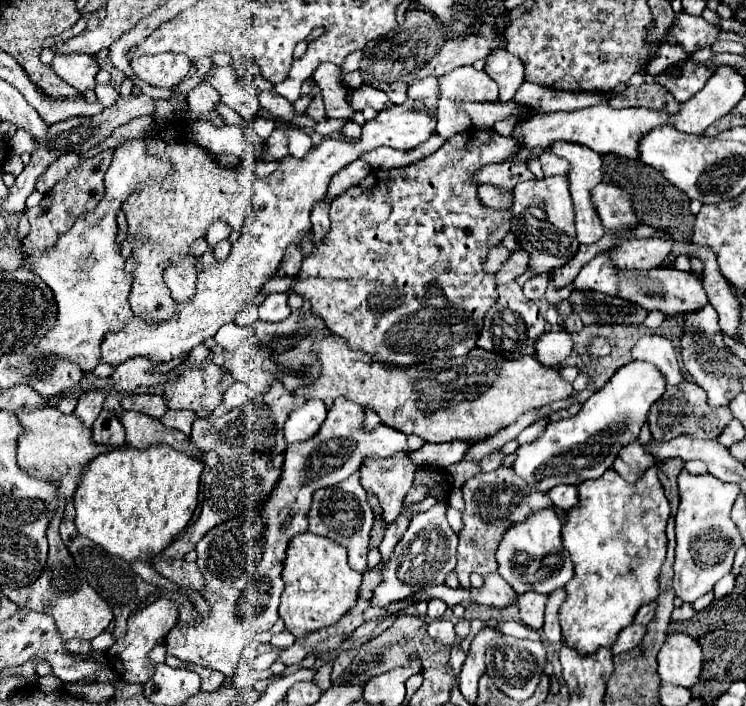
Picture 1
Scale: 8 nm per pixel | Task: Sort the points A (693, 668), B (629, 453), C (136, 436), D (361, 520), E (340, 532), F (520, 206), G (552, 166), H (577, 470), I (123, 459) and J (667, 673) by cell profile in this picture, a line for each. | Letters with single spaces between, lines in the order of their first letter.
A J
B
C
D E
F
G
H
I

